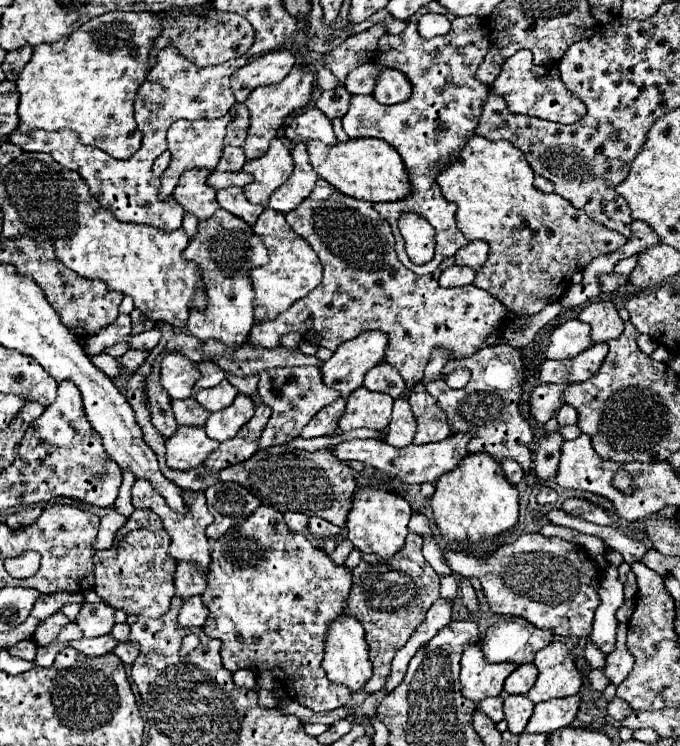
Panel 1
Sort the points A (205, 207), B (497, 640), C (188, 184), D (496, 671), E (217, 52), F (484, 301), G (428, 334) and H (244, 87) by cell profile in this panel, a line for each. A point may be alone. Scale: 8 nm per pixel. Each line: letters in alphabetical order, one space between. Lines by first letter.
A C
B
D
E
F G
H

